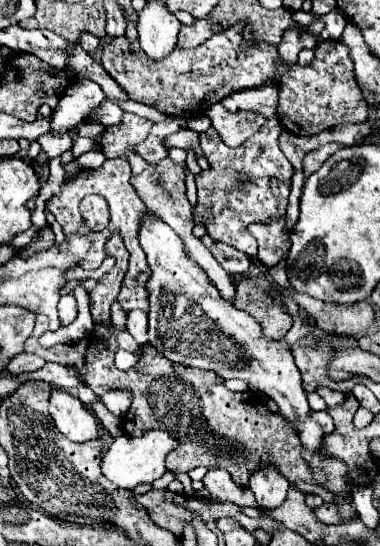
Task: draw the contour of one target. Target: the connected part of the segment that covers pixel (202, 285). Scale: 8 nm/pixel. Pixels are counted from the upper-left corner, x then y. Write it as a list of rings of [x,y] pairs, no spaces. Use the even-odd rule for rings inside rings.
[[[151,213],[143,217],[139,243],[147,253],[147,263],[153,271],[147,283],[151,303],[147,343],[173,363],[215,371],[223,379],[243,379],[251,389],[271,397],[279,405],[281,415],[285,415],[289,421],[295,421],[299,439],[303,443],[305,461],[311,465],[317,481],[323,483],[325,489],[339,495],[337,505],[341,515],[345,519],[353,517],[355,507],[351,499],[343,499],[345,495],[351,495],[351,485],[345,479],[347,467],[341,461],[319,453],[323,429],[309,417],[307,395],[301,387],[301,373],[293,361],[291,347],[283,339],[267,339],[251,315],[229,307],[205,271],[185,255],[181,239],[159,217]]]

